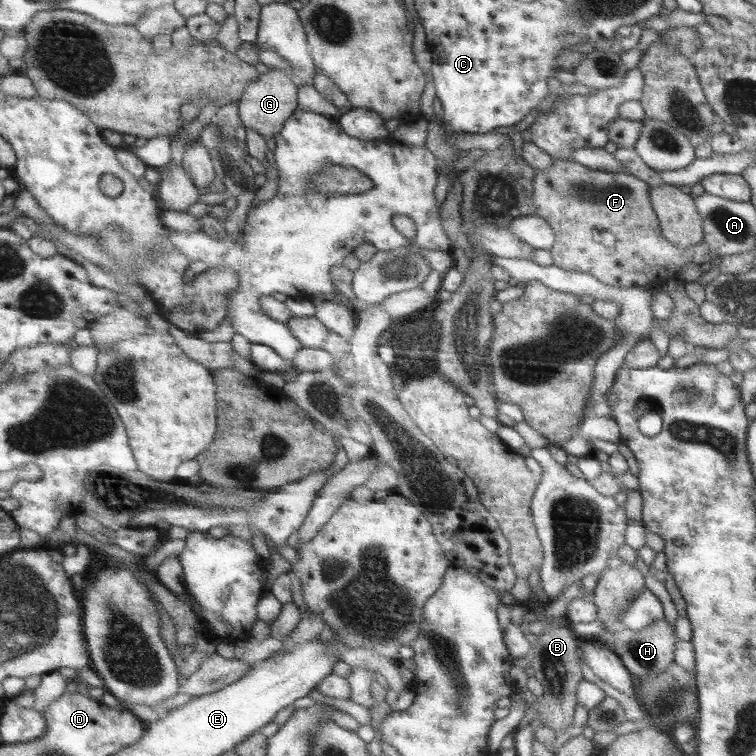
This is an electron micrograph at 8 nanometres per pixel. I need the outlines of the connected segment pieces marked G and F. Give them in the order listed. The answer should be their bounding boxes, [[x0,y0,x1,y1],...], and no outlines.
[[240,70,298,139],[533,159,711,288]]

